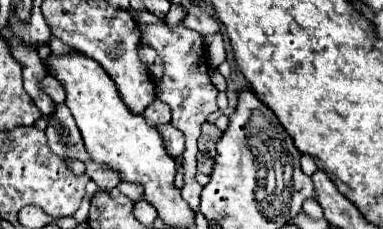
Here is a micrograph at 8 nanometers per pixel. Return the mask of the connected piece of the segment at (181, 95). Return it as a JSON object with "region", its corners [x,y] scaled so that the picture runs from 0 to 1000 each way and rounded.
{"region":[[[368,109],[373,170],[389,205],[410,223],[410,240],[426,258],[431,319],[420,336],[420,362],[410,371],[410,424],[446,467],[446,546],[462,555],[483,590],[483,668],[478,668],[478,721],[483,721],[483,808],[473,825],[478,869],[493,886],[504,921],[520,921],[520,852],[525,808],[509,782],[509,686],[514,686],[514,607],[525,581],[525,546],[540,528],[540,502],[567,485],[567,389],[556,380],[546,345],[546,293],[535,275],[530,231],[530,170],[514,135],[473,118],[473,109]]]}

